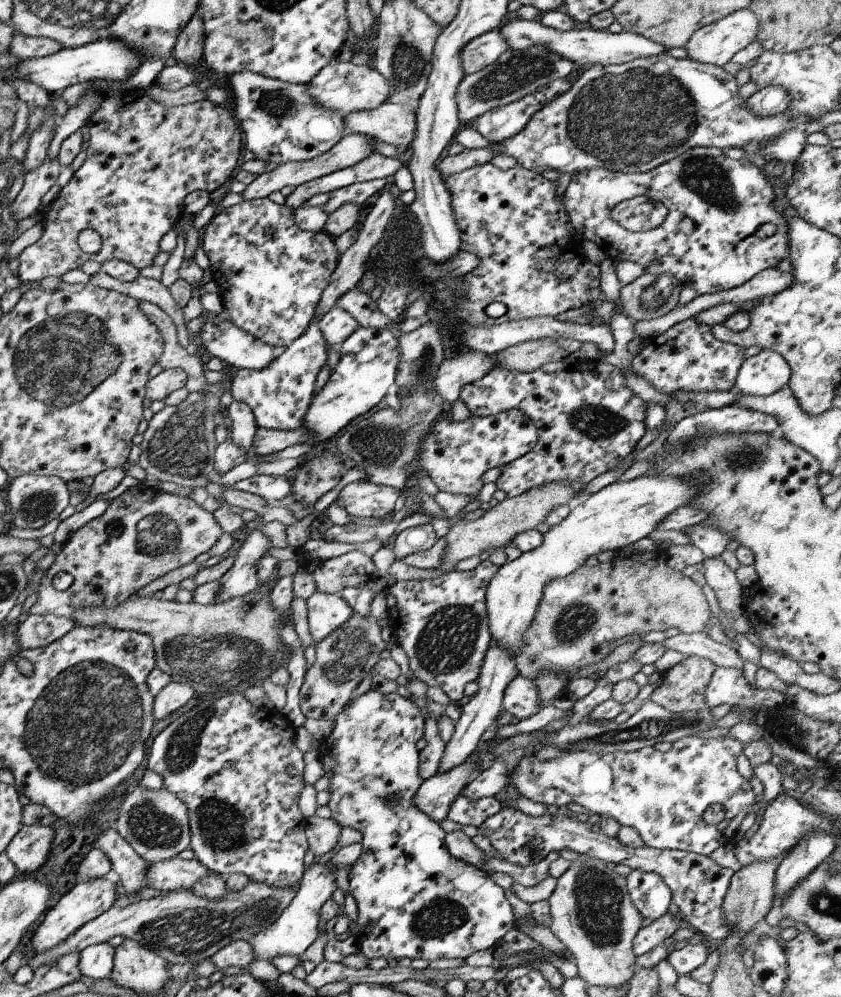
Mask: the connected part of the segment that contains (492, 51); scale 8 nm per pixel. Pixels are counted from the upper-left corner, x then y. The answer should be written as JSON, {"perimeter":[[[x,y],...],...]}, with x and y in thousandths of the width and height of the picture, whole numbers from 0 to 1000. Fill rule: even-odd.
{"perimeter":[[[583,30],[562,38],[547,48],[546,60],[553,75],[562,74],[586,64],[593,55],[602,50],[602,42],[590,30]]]}

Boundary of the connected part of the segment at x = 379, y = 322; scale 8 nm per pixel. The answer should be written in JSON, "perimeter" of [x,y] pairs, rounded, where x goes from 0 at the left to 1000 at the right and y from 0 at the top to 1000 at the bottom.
{"perimeter":[[[424,286],[398,301],[397,308],[410,311],[424,323],[426,328],[438,328],[447,331],[460,329],[465,321],[448,311],[446,298],[440,294],[426,292]]]}

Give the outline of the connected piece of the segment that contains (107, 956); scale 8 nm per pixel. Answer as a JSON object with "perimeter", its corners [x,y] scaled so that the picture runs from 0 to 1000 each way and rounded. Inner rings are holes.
{"perimeter":[[[127,945],[108,948],[93,955],[92,971],[111,983],[130,981],[134,970],[136,951]]]}

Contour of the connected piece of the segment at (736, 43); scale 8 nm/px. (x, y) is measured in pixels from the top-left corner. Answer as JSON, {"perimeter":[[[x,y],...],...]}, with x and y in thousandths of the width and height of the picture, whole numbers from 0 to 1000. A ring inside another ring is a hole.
{"perimeter":[[[891,9],[875,10],[824,32],[812,46],[816,58],[830,63],[843,63],[857,67],[867,61],[874,52],[897,40],[900,29],[899,16]]]}

